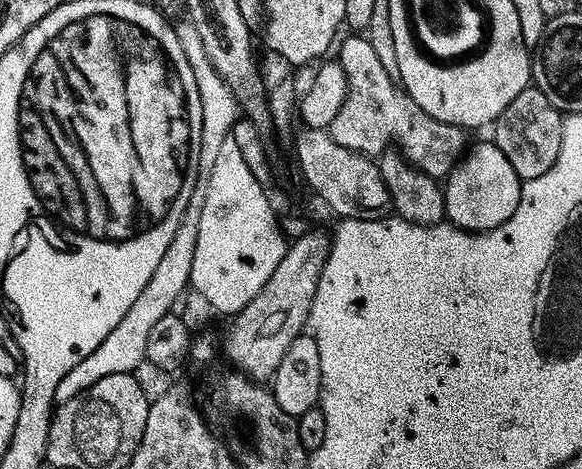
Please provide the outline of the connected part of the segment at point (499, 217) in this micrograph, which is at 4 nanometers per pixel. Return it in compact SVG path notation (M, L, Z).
M480 142L467 149L465 156L458 163L455 163L447 175L443 194L446 202L447 219L451 225L464 230L490 230L510 219L518 207L519 196L522 194L521 179L510 163L506 161L506 154L495 142Z

